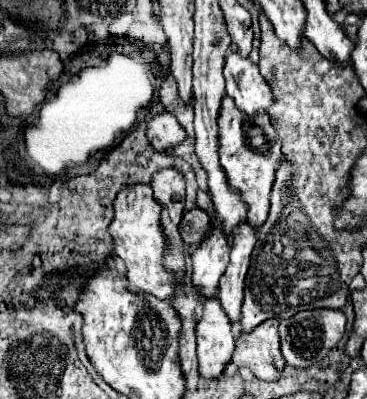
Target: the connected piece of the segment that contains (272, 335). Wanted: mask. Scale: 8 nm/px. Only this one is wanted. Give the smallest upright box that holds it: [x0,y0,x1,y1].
[232,319,284,381]

